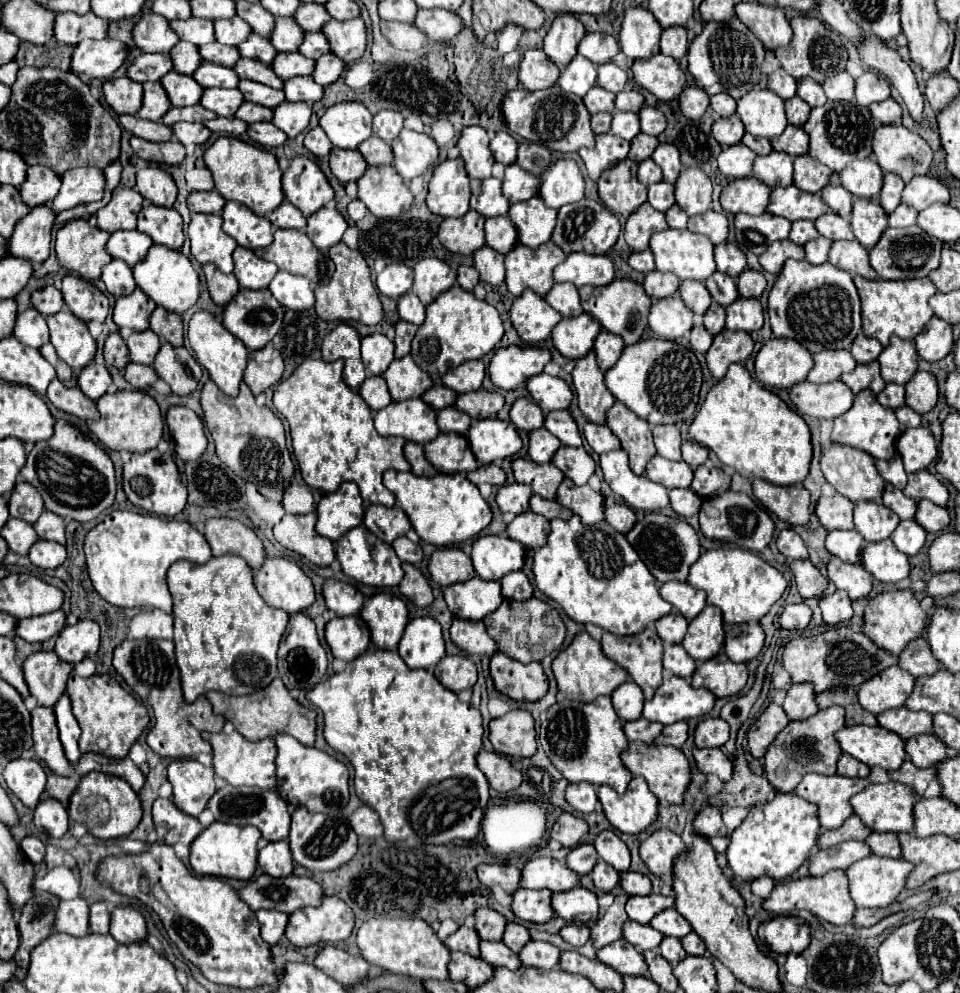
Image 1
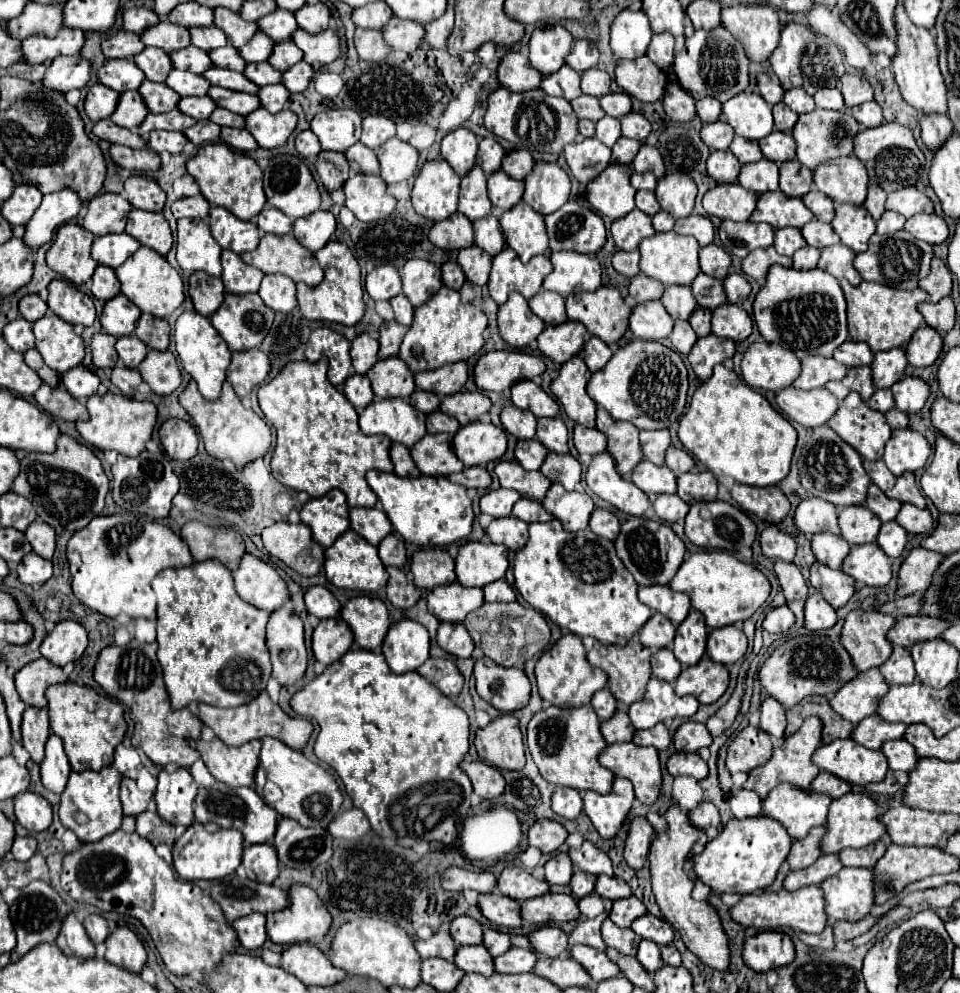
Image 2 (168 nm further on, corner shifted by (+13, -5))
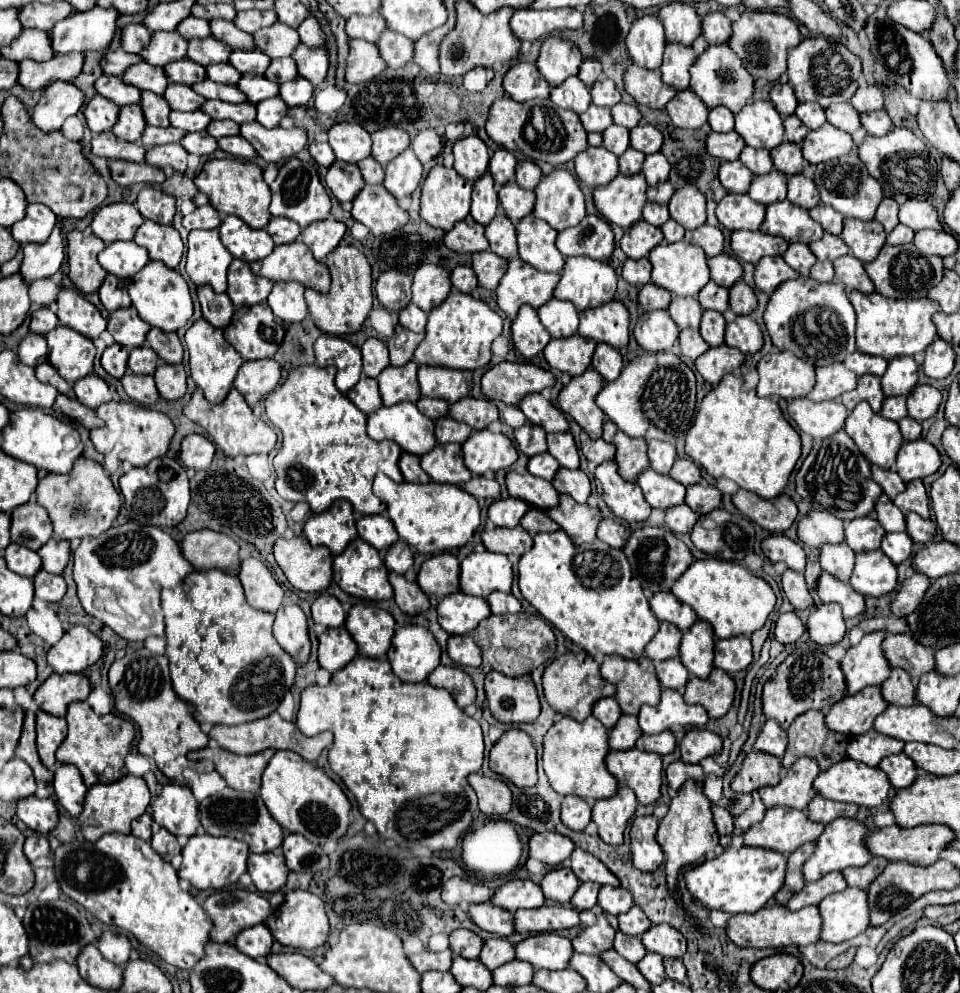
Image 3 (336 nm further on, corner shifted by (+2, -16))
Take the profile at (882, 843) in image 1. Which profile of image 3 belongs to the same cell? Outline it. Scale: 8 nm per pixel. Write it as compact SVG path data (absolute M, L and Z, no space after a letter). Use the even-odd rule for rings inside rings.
M874 856L866 866L862 868L846 868L842 870L842 874L846 876L848 886L856 886L856 888L868 888L872 884L872 880L886 868L886 858L878 858Z

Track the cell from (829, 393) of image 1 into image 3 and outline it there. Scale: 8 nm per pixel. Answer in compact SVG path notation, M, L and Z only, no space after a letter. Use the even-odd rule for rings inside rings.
M796 398L788 404L788 414L812 438L830 438L844 426L848 410L836 400L812 402L808 398Z

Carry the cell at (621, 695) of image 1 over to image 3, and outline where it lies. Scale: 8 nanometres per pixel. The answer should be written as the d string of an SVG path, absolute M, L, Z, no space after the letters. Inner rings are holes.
M602 698L602 700L598 700L592 714L594 714L608 730L614 728L614 724L616 724L616 722L620 720L620 716L622 716L616 698Z

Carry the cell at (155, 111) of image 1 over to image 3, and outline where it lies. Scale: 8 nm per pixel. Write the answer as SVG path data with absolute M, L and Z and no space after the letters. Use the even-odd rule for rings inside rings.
M130 104L124 106L118 114L116 124L112 126L112 132L120 138L120 140L128 140L128 142L138 142L142 132L146 128L146 120L142 116L142 108L140 104Z

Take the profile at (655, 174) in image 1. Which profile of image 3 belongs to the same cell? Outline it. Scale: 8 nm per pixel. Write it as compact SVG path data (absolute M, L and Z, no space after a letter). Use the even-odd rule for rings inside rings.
M662 182L662 184L648 188L648 200L658 202L658 204L668 204L672 194L674 194L674 188L672 188L670 182Z

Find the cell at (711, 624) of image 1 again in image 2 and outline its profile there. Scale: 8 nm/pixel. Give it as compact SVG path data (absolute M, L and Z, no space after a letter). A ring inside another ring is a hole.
M689 611L685 621L677 627L675 657L683 667L697 665L705 655L705 645L707 645L705 617L699 611Z

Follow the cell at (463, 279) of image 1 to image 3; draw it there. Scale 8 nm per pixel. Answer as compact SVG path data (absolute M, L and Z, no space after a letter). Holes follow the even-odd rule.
M456 266L452 270L450 280L452 280L454 290L458 290L462 294L472 294L476 290L476 286L478 286L478 280L476 280L474 270L468 268L468 266Z

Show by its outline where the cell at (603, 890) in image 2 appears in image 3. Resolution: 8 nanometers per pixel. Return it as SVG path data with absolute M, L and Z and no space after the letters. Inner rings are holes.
M602 886L600 894L598 894L598 904L602 906L604 912L608 914L624 914L630 910L630 906L634 904L630 892L626 892L624 888L614 888L614 886Z

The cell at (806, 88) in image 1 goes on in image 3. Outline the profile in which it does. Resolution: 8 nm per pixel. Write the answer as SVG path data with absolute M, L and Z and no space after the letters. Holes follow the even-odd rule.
M802 102L802 104L798 104L796 116L798 116L810 130L822 128L822 126L826 124L824 108L822 108L820 104L814 104L814 102Z

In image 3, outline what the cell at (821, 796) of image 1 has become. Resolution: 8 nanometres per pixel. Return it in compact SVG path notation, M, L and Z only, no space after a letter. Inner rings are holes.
M774 806L766 810L762 822L744 832L744 844L790 854L806 842L816 842L822 832L824 826L814 824L804 810Z

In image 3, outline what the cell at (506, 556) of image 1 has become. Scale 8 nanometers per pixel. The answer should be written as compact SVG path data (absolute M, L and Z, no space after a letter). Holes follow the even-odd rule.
M472 552L460 564L460 586L464 594L488 598L490 592L510 592L514 568L504 554Z

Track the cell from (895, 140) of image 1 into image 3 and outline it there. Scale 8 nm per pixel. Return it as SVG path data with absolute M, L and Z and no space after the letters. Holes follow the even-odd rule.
M894 128L880 138L866 136L858 146L858 152L868 172L882 184L886 198L904 204L906 200L928 200L934 194L938 164L934 158L930 158L924 142L916 138L908 128Z

